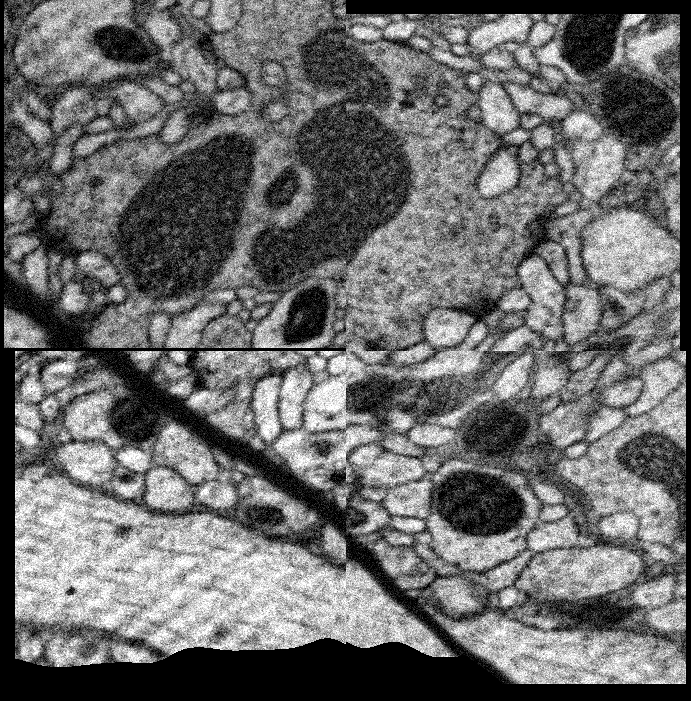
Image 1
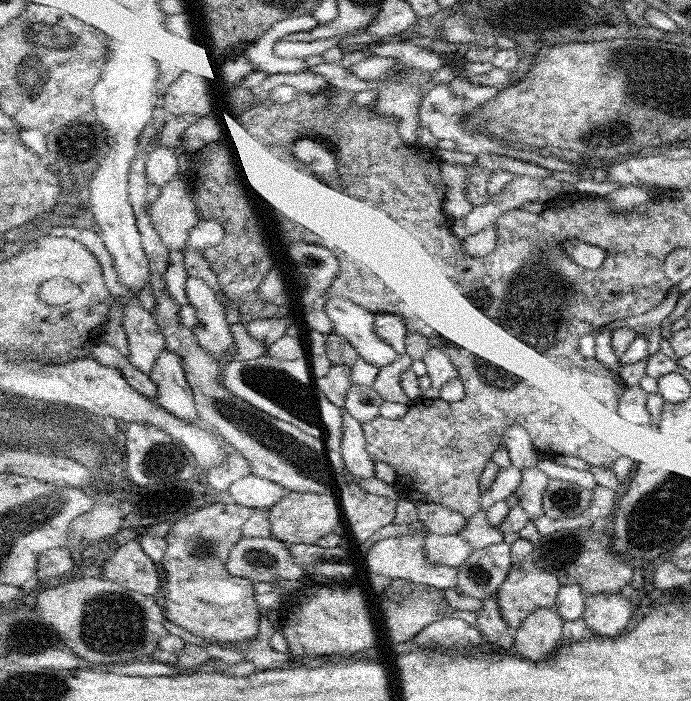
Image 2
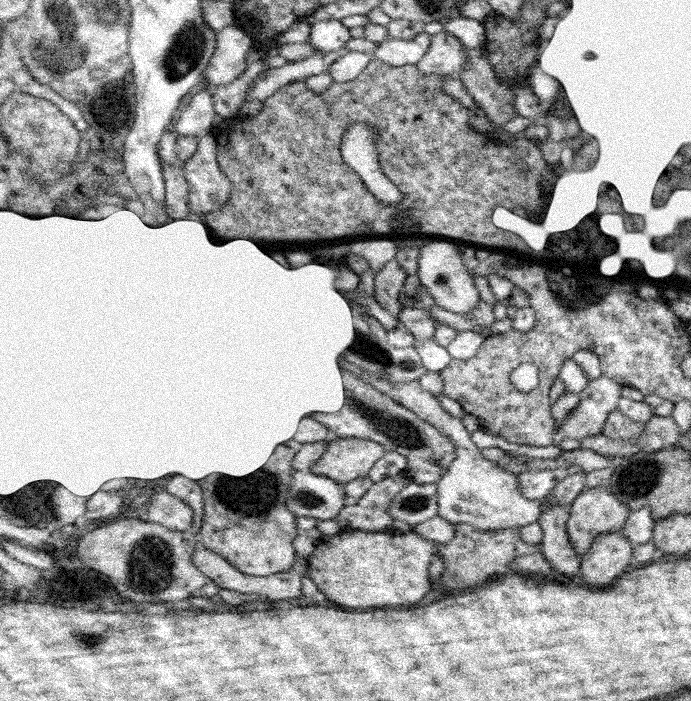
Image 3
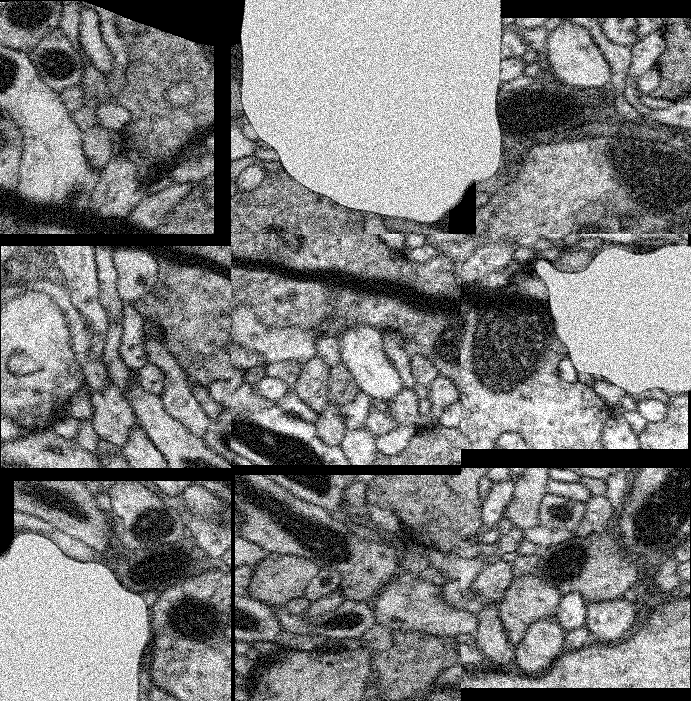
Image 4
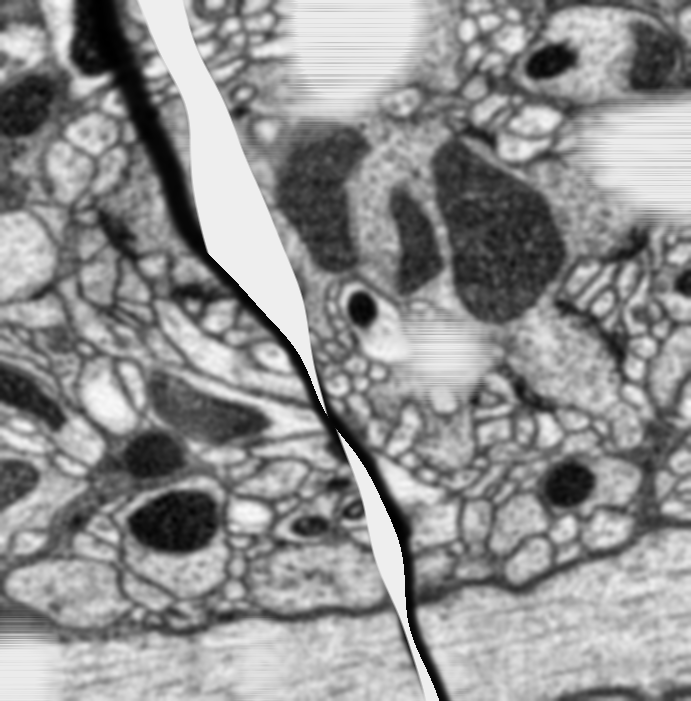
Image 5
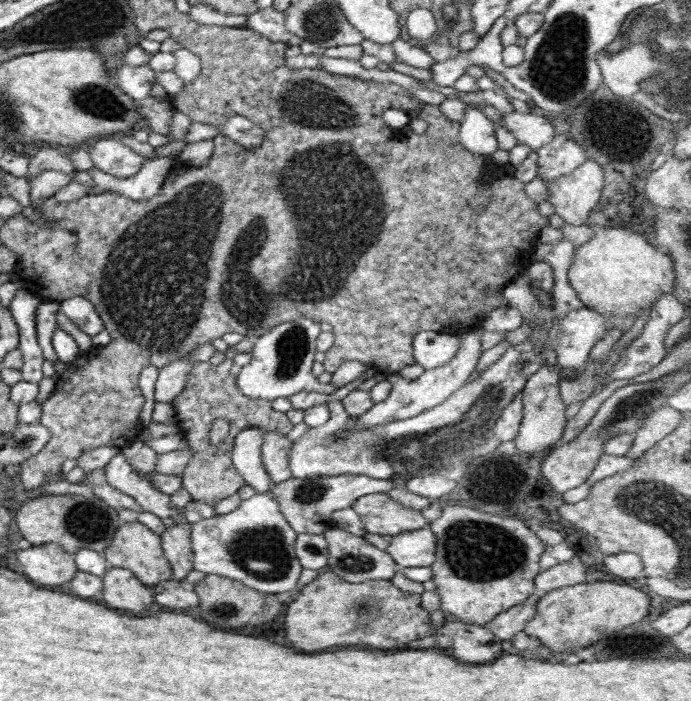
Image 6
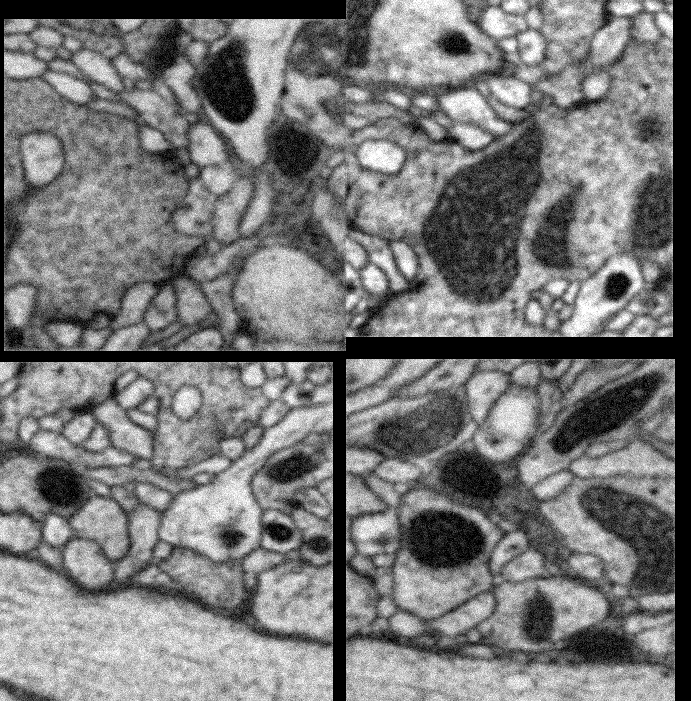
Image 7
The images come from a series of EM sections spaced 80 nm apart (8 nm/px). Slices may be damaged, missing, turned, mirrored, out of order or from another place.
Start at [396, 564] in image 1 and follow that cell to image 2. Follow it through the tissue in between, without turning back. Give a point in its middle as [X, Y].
[341, 617]

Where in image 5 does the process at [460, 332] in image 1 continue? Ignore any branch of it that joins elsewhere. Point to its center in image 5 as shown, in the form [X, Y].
[218, 315]

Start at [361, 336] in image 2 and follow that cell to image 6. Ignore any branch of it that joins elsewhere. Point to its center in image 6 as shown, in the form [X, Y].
[282, 362]

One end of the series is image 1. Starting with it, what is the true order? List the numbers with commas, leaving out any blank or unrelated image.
1, 6, 5, 7, 3, 4, 2

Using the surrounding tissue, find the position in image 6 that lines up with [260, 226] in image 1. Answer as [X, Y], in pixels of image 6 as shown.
[235, 275]

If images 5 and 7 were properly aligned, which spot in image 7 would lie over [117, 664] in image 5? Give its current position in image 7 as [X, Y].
[489, 685]

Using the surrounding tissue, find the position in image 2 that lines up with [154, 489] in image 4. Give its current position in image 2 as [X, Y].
[167, 422]

